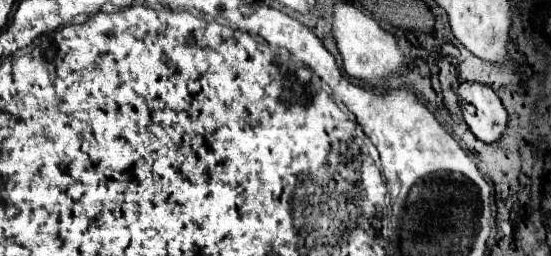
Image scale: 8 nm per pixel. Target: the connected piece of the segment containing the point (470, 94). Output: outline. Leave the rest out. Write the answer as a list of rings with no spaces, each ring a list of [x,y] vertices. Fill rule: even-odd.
[[[462,82],[458,86],[458,104],[466,124],[482,142],[496,142],[504,134],[508,114],[492,88],[478,82]]]

